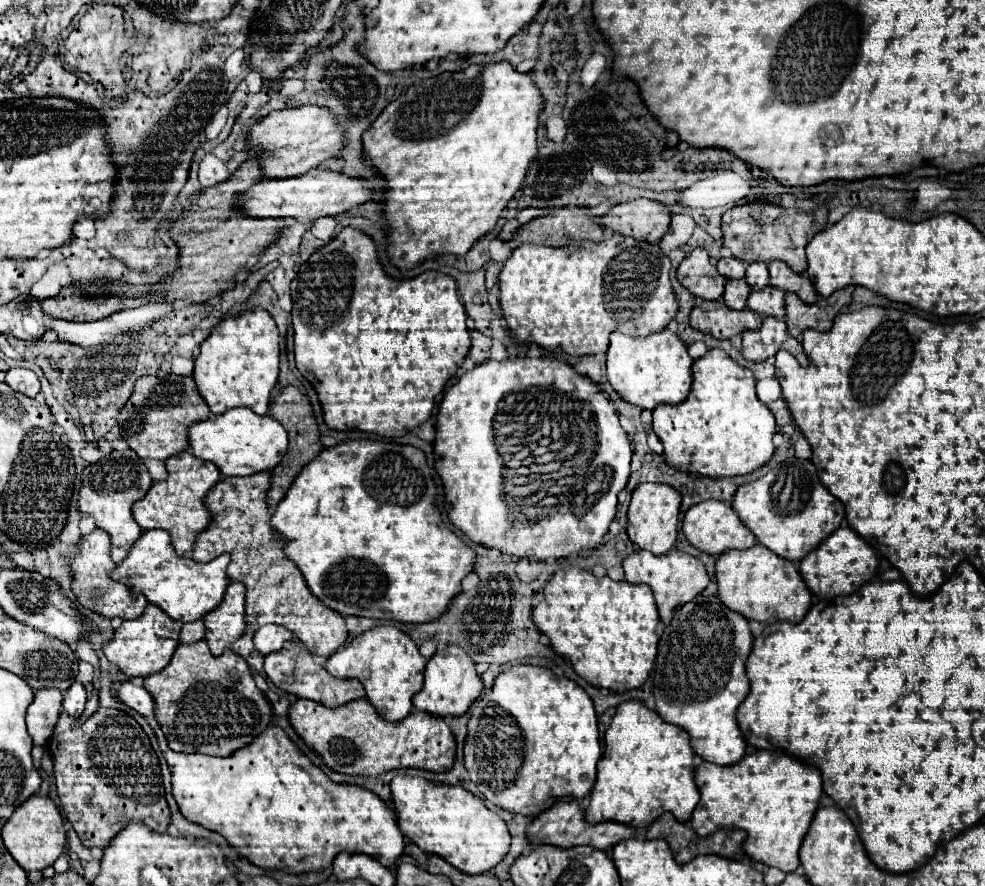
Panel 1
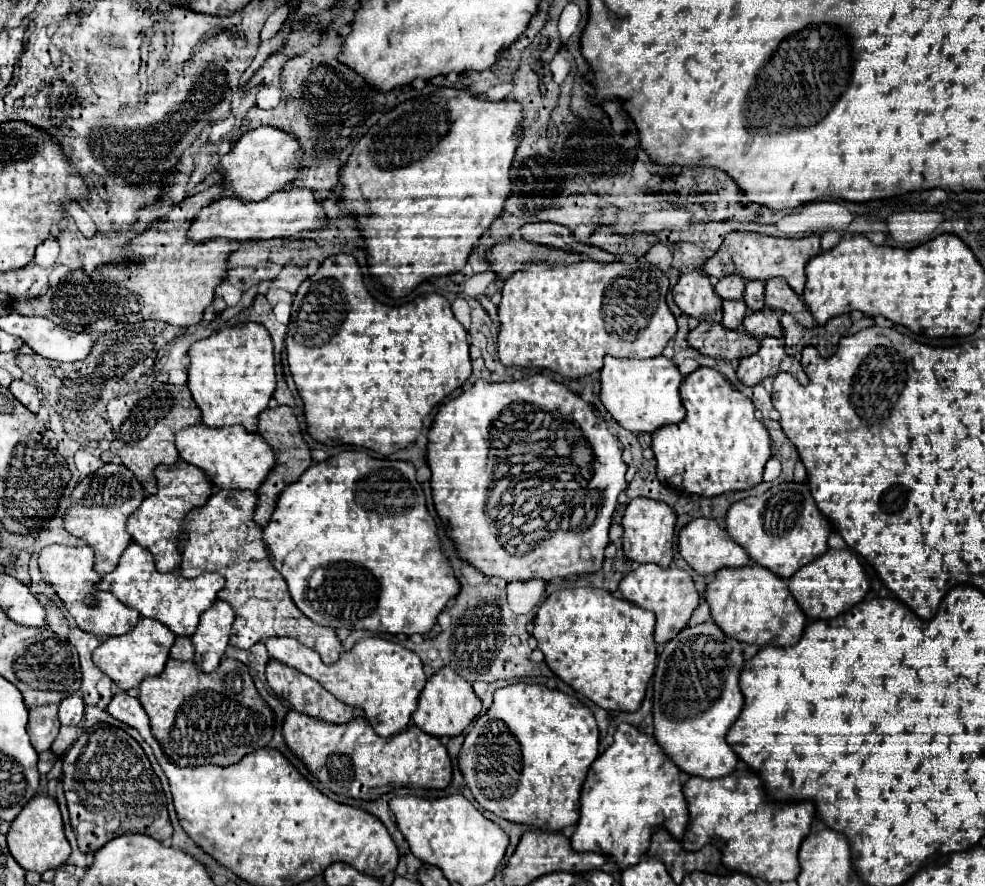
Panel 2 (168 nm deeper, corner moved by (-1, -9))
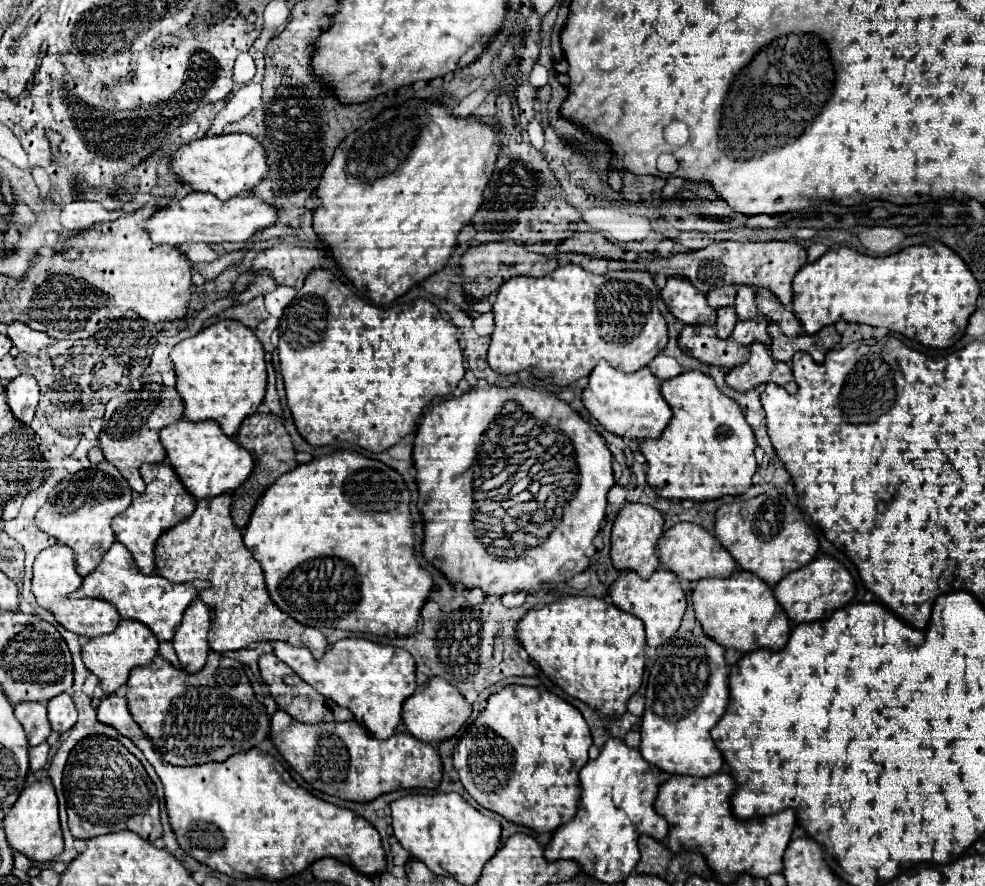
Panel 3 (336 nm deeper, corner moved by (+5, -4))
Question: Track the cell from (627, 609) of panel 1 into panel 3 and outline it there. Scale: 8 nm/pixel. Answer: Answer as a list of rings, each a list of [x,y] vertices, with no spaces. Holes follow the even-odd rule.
[[[564,596],[544,608],[530,610],[518,624],[518,642],[528,656],[540,666],[540,670],[560,686],[568,696],[586,702],[592,710],[612,718],[620,718],[626,712],[626,704],[634,692],[638,692],[644,674],[644,624],[636,616],[630,616],[614,604],[600,598]]]

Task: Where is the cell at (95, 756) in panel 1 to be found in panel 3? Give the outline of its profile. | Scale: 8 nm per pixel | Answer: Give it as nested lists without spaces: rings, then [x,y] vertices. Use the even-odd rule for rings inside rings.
[[[102,736],[82,740],[82,744],[70,752],[64,772],[64,792],[68,802],[68,824],[74,838],[88,840],[110,832],[132,830],[146,842],[154,842],[162,834],[156,788],[142,764],[116,740]]]

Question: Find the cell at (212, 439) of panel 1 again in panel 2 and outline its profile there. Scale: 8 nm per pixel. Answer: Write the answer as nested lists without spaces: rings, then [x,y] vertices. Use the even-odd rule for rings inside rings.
[[[194,425],[176,433],[176,447],[186,463],[206,471],[212,483],[220,489],[250,489],[256,491],[276,465],[276,455],[266,439],[258,433],[248,433],[240,425],[234,427],[208,427]]]

